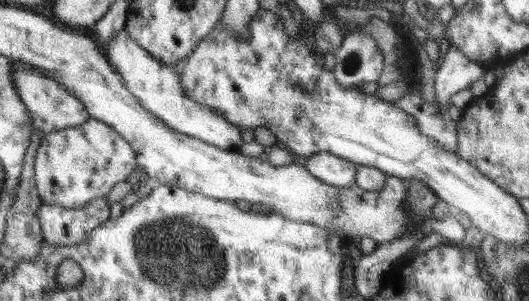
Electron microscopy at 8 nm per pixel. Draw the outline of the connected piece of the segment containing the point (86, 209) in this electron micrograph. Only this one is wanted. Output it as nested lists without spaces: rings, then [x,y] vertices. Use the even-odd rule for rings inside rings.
[[[95,198],[75,209],[42,201],[37,210],[44,242],[72,246],[89,240],[90,232],[111,220],[110,205],[105,198]]]

